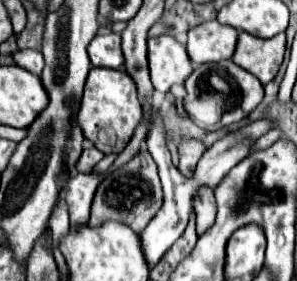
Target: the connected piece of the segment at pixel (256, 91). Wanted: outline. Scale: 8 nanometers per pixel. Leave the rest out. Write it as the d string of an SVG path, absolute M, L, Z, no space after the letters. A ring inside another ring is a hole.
M217 61L203 63L193 69L193 73L185 81L187 97L185 111L187 115L203 129L215 131L219 127L227 127L245 119L263 99L263 85L249 71L241 69L233 61Z

